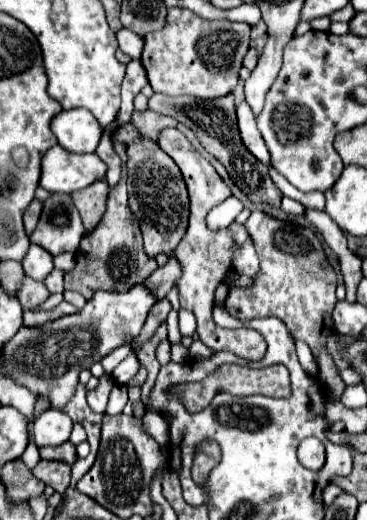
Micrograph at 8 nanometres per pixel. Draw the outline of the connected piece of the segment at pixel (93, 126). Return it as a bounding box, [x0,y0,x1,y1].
[51,108,101,154]

